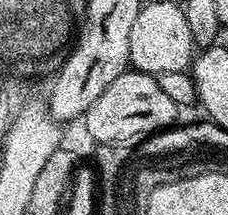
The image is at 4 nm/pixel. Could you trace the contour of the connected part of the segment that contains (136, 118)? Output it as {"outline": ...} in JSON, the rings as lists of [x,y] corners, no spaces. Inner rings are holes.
{"outline":[[[128,69],[92,101],[86,111],[84,124],[86,131],[94,138],[95,144],[111,143],[112,141],[142,141],[147,137],[175,126],[174,118],[180,115],[180,109],[160,89],[157,78],[146,75],[143,71]],[[139,139],[139,140],[138,140]]]}

